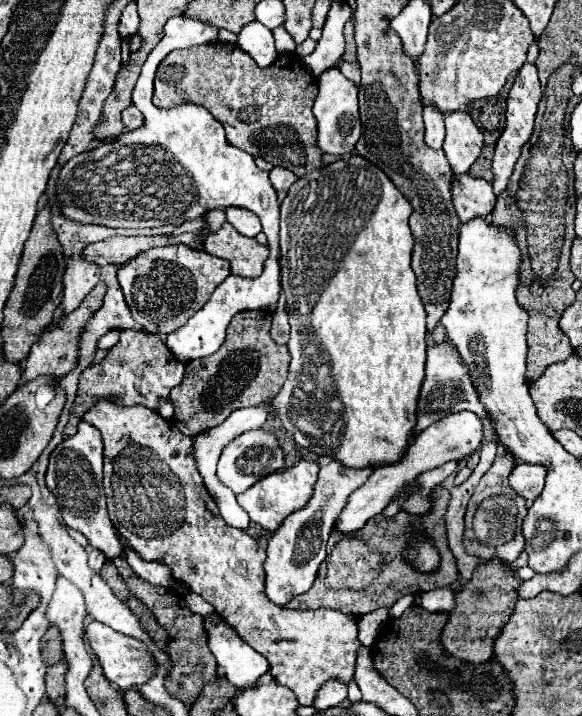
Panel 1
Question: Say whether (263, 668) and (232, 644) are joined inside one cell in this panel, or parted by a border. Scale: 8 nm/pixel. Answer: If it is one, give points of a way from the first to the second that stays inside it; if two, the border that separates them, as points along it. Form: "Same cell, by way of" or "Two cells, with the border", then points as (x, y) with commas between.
Same cell, by way of (245, 662)

